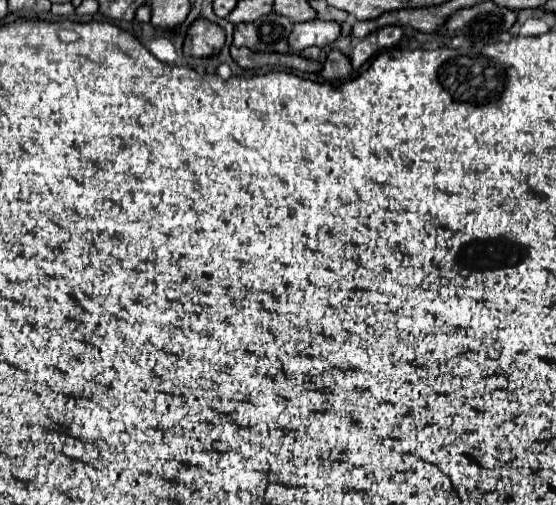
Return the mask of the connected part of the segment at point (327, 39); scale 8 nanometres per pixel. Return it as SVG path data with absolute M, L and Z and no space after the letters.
M306 20L294 24L294 30L288 38L288 44L294 50L304 50L308 46L330 46L340 36L340 24L324 22L324 20Z

